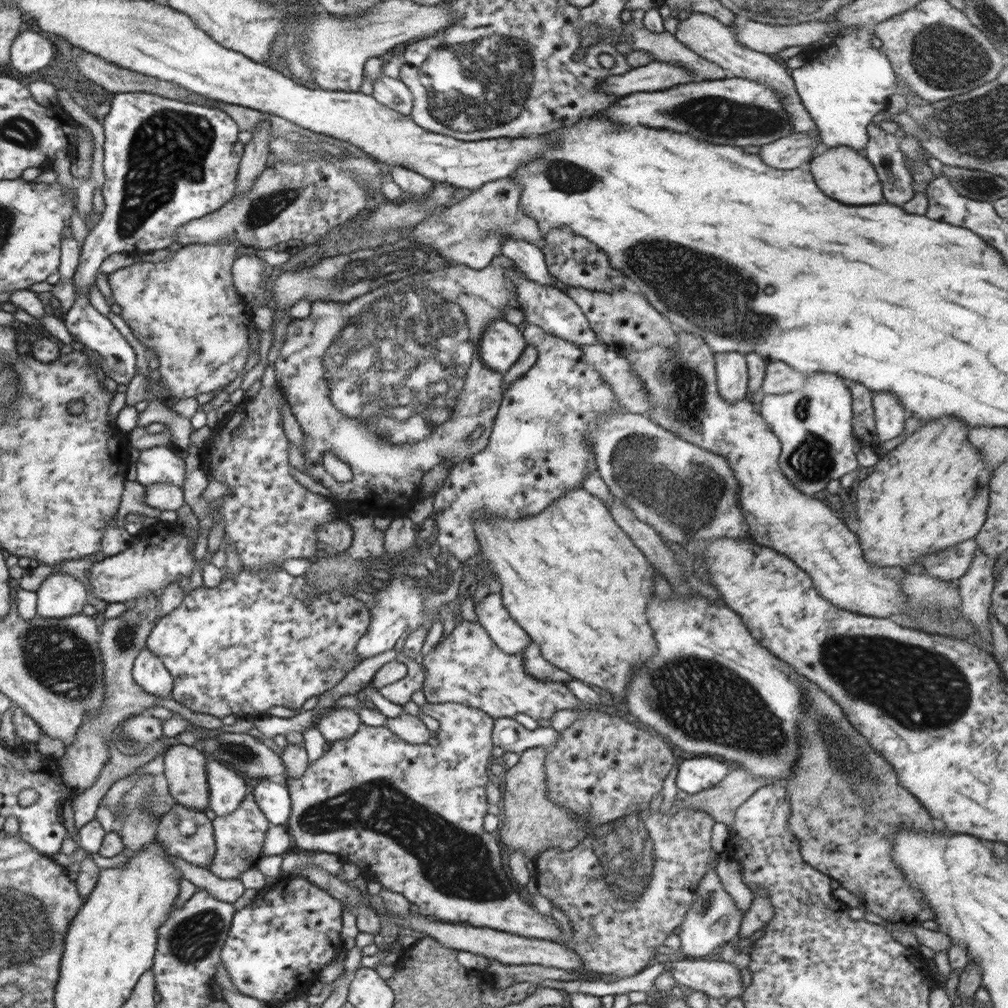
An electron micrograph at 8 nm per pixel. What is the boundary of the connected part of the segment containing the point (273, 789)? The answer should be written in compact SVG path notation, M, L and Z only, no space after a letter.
M262 780L252 788L256 804L272 825L281 825L291 815L291 798L284 783L276 780Z

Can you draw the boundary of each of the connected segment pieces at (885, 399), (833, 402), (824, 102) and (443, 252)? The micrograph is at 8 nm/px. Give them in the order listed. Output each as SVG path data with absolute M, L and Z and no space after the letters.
M873 392L872 408L880 442L900 436L904 430L904 407L895 394Z
M807 374L805 383L797 392L763 394L757 400L758 413L764 417L781 442L779 467L795 487L809 496L821 496L830 480L839 479L858 468L856 438L853 435L853 396L842 377L834 374Z
M861 28L850 36L835 37L830 45L819 50L819 56L800 68L790 70L800 100L821 134L824 148L847 146L864 153L869 137L867 126L878 112L886 111L889 98L897 92L895 72L890 61L880 49L872 47L870 40L874 36L871 28Z
M509 177L493 180L484 186L471 191L460 202L447 206L439 218L426 218L418 223L407 235L412 242L428 246L449 263L468 266L482 270L500 255L504 240L524 240L539 245L543 235L538 231L535 218L526 216L519 208L521 184Z

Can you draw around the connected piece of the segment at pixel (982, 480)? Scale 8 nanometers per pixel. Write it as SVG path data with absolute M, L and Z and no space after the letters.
M962 420L926 422L903 443L880 456L873 469L870 475L859 482L855 509L859 524L855 533L865 559L872 566L906 567L921 563L924 555L973 539L987 519L993 468L986 466L982 454L968 442L968 426Z

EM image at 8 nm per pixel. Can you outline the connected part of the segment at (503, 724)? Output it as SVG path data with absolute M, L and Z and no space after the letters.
M500 718L494 722L492 745L504 751L521 754L528 748L551 749L558 743L558 731L552 727L526 730L514 718Z

